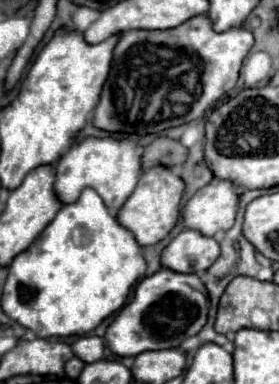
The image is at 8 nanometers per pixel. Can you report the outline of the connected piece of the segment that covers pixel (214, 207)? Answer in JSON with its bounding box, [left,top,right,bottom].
[184,177,240,235]

